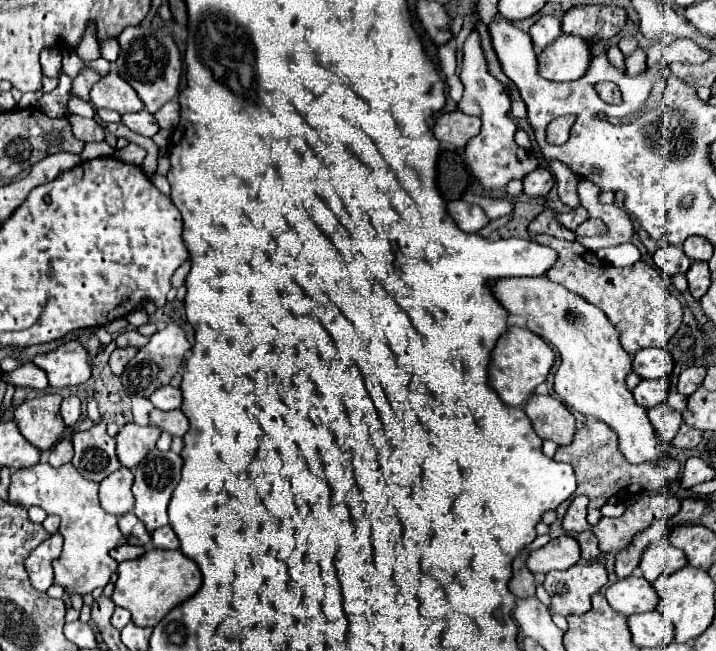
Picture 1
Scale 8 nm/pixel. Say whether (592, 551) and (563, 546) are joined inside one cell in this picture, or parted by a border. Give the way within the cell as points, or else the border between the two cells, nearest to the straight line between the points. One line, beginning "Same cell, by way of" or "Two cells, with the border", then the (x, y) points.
Two cells, with the border (569, 533), (580, 544), (581, 561)

